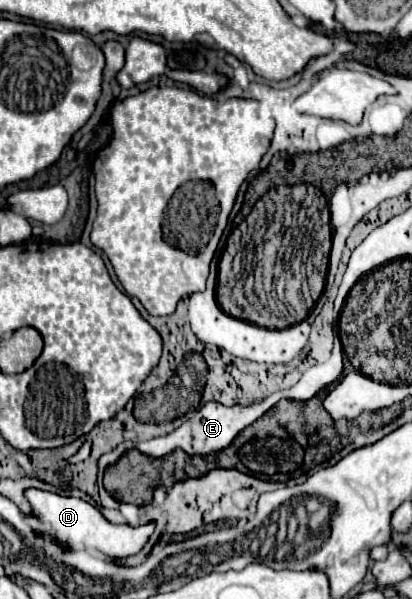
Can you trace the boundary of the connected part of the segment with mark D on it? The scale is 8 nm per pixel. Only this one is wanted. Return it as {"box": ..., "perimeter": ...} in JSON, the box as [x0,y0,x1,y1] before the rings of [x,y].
{"box":[24,487,154,557],"perimeter":[[[34,487],[26,489],[24,495],[26,495],[28,503],[32,505],[32,511],[40,523],[40,529],[36,531],[36,535],[44,535],[46,529],[50,529],[48,535],[58,539],[58,543],[66,543],[66,547],[74,545],[76,539],[82,545],[88,545],[94,541],[94,549],[106,551],[112,557],[130,557],[130,555],[136,555],[146,545],[146,541],[150,539],[150,535],[154,531],[154,521],[148,521],[138,527],[132,527],[126,523],[114,525],[94,505],[90,505],[88,501],[84,501],[80,497],[60,495],[54,491],[42,491],[42,489],[34,489]]]}

